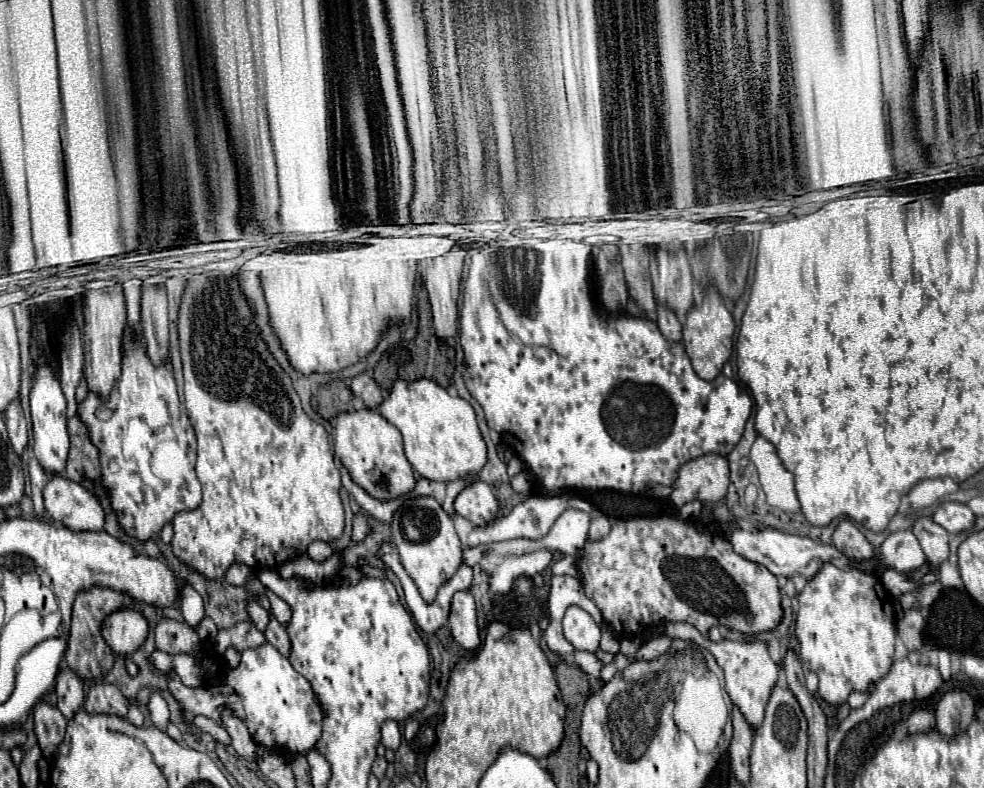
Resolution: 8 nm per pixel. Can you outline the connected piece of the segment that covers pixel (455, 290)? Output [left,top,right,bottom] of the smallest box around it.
[426,246,466,340]

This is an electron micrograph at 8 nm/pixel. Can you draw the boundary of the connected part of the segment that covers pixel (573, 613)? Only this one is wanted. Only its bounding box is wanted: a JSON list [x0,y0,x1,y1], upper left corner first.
[562,606,600,652]

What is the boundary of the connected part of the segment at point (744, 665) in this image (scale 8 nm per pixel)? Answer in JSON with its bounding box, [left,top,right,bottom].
[662,624,778,728]

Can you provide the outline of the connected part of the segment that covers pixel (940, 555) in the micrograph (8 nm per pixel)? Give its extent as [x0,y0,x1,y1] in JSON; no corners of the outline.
[912,516,948,568]

